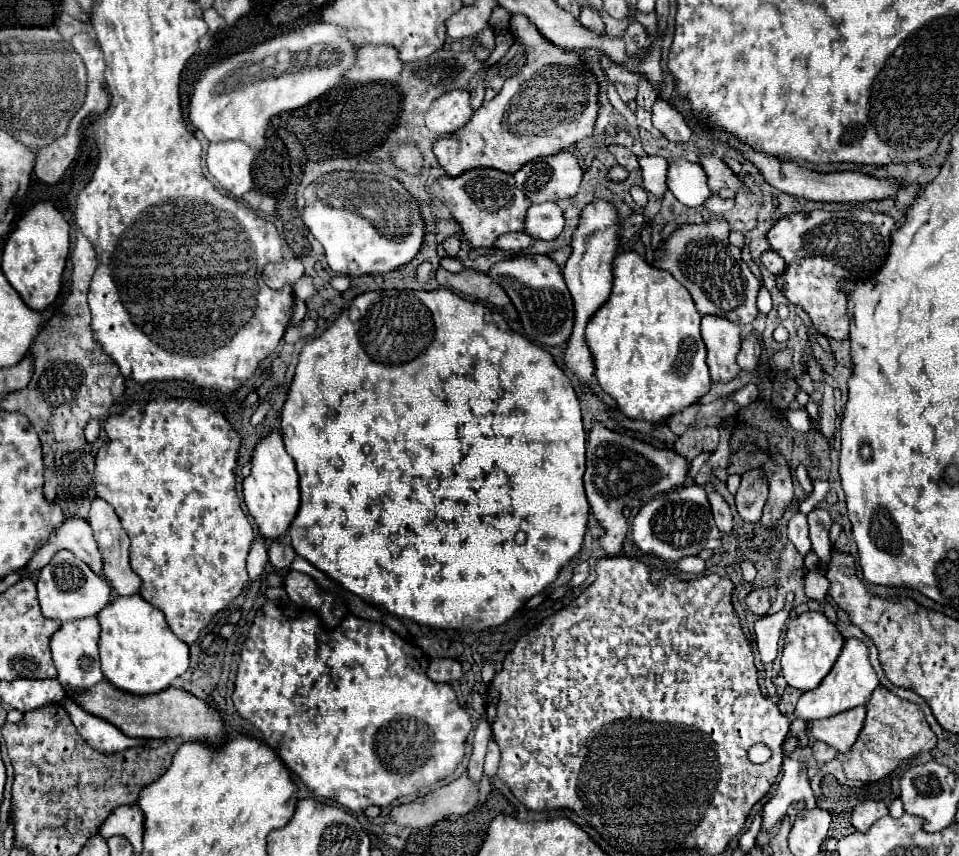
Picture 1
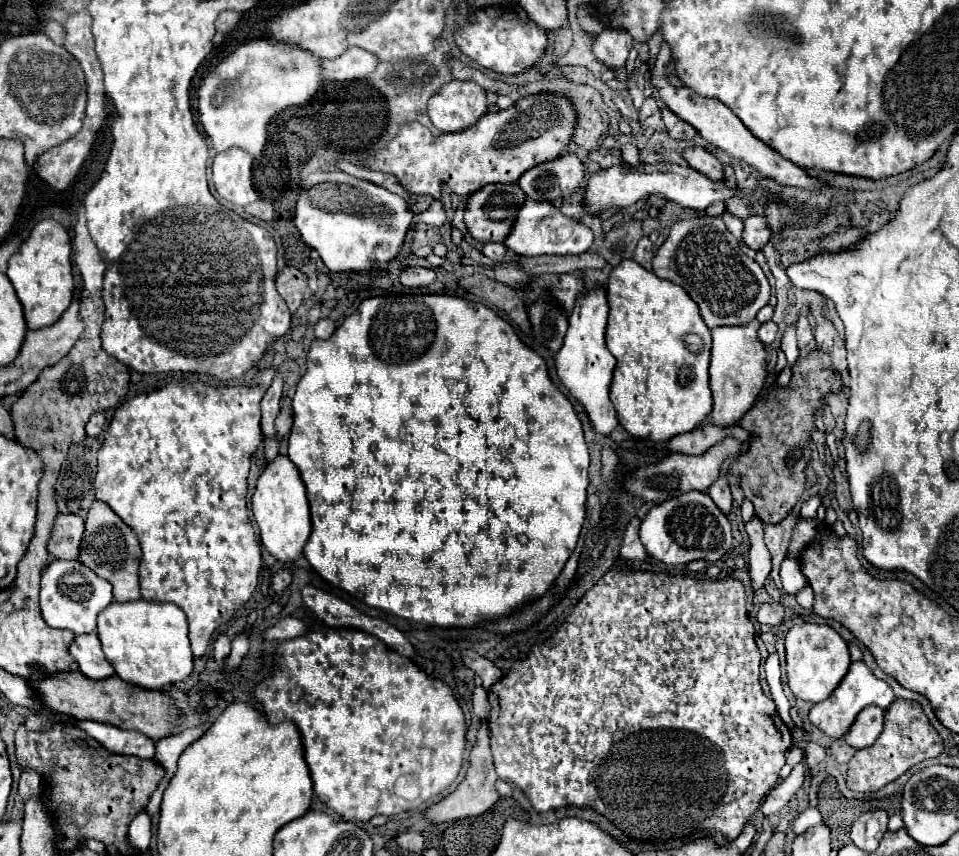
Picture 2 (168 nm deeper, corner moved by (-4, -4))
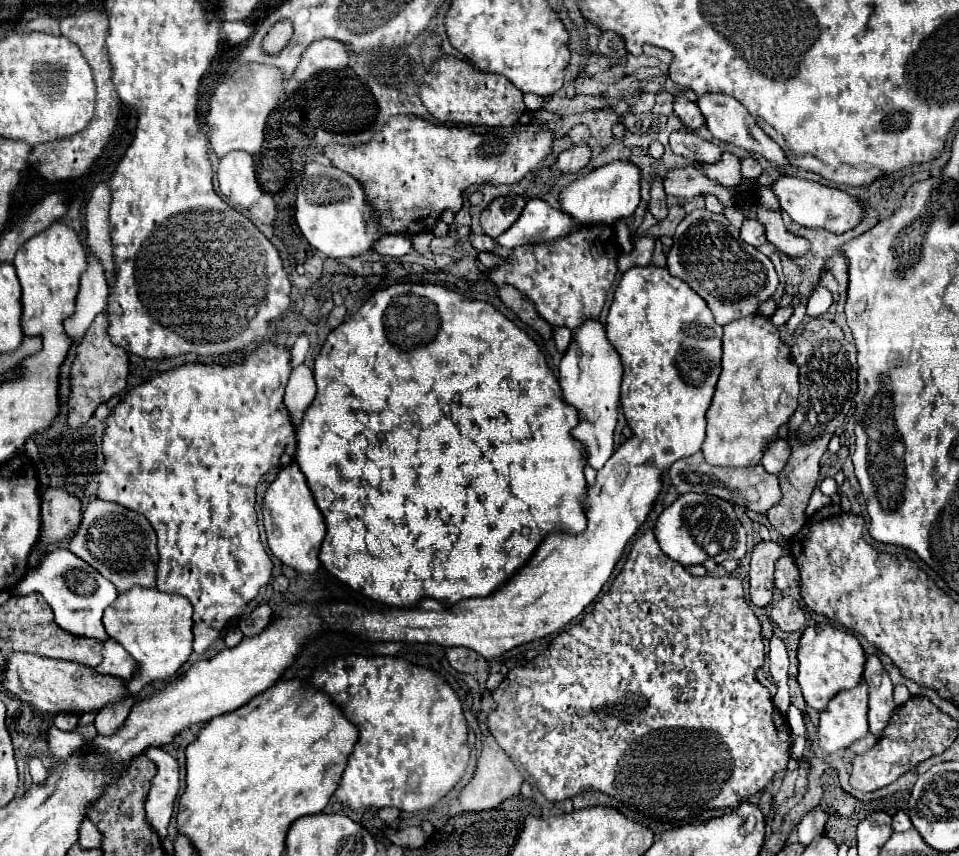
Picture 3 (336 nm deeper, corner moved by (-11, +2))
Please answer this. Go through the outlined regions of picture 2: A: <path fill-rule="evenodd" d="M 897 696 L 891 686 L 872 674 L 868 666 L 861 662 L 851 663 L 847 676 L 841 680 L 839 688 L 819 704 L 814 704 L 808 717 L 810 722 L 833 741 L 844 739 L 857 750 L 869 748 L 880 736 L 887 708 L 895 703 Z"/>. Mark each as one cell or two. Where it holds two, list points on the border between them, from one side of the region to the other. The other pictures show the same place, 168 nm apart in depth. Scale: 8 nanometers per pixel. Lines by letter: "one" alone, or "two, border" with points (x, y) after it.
A: two, border (885, 710), (875, 704), (868, 705), (855, 717), (854, 723), (843, 738)

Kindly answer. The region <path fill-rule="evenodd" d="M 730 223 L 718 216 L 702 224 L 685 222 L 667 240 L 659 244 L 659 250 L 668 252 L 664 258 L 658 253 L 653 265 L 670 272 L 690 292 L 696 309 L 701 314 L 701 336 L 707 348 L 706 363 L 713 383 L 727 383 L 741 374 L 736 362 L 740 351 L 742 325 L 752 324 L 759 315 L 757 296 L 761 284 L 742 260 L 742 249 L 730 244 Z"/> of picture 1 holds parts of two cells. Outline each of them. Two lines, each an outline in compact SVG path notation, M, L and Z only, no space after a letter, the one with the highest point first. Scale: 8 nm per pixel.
M722 216L702 224L690 221L690 224L685 225L684 222L667 240L659 244L659 250L662 252L664 249L668 256L664 258L662 253L658 253L653 265L670 272L685 286L701 315L721 316L741 327L752 324L759 315L757 296L761 284L742 260L742 249L730 244L730 231L730 223Z
M701 315L701 336L707 348L706 363L713 383L727 383L738 377L742 372L736 362L742 339L740 327L721 316Z

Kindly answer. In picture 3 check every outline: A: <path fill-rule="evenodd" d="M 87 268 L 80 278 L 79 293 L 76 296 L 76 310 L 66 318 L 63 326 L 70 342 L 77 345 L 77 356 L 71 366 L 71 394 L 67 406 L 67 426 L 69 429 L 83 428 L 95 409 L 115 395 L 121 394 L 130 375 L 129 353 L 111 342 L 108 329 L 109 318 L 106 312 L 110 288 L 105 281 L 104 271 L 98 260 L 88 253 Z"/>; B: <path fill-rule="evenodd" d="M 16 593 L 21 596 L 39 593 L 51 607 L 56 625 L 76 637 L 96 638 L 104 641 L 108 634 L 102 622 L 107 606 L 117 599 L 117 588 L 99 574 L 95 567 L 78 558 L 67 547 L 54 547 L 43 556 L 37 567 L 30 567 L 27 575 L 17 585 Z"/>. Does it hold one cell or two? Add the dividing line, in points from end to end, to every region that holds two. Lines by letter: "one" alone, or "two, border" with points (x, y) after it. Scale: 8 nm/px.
A: two, border (105, 311), (103, 310), (86, 329), (78, 345)
B: one

